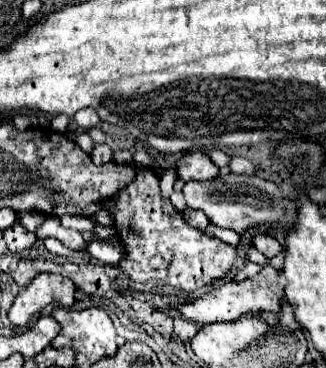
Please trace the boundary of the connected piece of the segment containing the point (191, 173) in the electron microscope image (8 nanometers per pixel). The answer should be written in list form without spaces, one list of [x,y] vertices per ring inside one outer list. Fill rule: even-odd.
[[[203,151],[187,153],[181,157],[177,161],[177,173],[183,181],[211,181],[219,175],[215,163]]]

